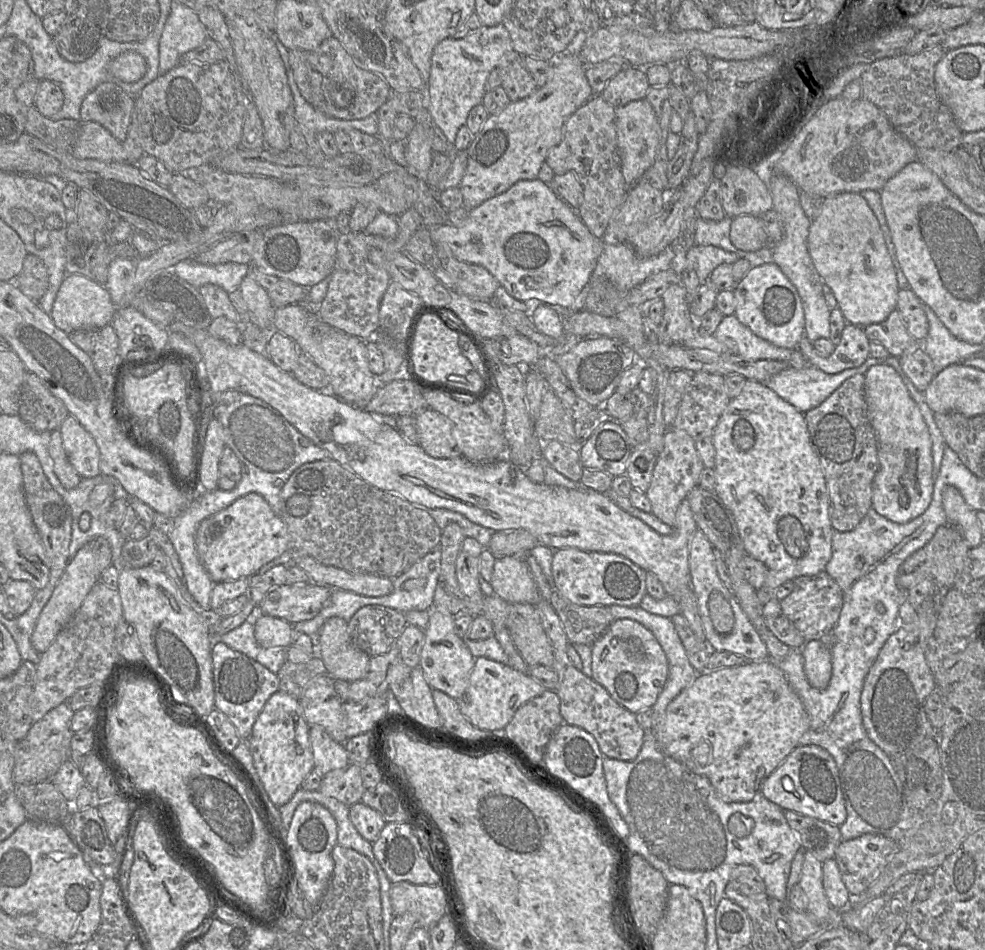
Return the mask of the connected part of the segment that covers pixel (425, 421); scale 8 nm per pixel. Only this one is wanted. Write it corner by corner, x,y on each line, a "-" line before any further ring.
426,408
415,415
418,444
434,458
462,457
452,436
452,422
445,415

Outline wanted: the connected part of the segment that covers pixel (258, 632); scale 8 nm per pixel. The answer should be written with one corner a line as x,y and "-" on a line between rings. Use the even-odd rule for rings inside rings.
261,615
254,624
254,637
263,648
292,645
293,625
283,619

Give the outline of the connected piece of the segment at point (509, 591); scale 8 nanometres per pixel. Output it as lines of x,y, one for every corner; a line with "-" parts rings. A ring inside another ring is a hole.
496,557
489,581
492,593
510,604
539,602
539,593
532,574
522,557

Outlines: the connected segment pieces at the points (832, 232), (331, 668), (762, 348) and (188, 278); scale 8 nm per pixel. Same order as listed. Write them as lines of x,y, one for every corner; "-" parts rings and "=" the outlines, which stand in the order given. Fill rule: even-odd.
842,192
823,198
820,213
809,230
807,248
817,273
833,292
838,308
848,323
861,327
880,323
896,309
900,290
896,268
879,221
859,193
=
340,617
328,619
321,628
317,655
325,664
329,676
350,683
367,674
371,658
353,643
348,621
=
734,314
724,316
713,335
718,341
727,346
729,352
752,361
789,361
794,350
775,346
772,343
756,336
748,327
743,325
=
187,259
164,270
169,270
196,288
213,284
230,294
235,292
242,280
249,275
251,267
235,262
207,265
198,263
193,259

